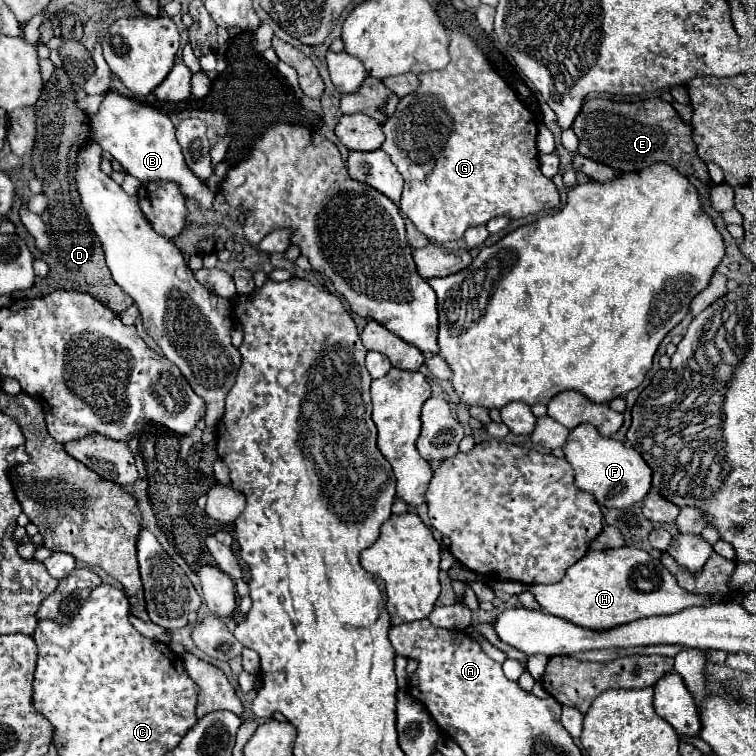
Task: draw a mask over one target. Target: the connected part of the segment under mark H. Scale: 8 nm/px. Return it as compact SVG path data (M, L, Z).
M631 546L611 548L611 550L589 550L587 556L583 556L583 560L579 560L567 570L563 580L559 580L557 584L529 586L529 592L535 596L535 600L541 604L545 612L569 620L587 630L611 630L647 616L669 616L691 606L711 606L721 602L717 594L691 594L679 588L675 578L661 566L659 560L651 558L645 550L631 548Z

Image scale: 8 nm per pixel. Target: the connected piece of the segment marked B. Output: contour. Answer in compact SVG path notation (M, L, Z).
M107 92L101 108L91 116L91 126L97 134L97 142L103 150L107 150L127 174L135 176L141 184L157 182L167 184L173 182L179 186L187 200L195 200L201 212L209 212L215 206L213 190L201 182L185 164L181 146L175 138L175 126L167 114L145 106L129 96L121 96L117 92Z

